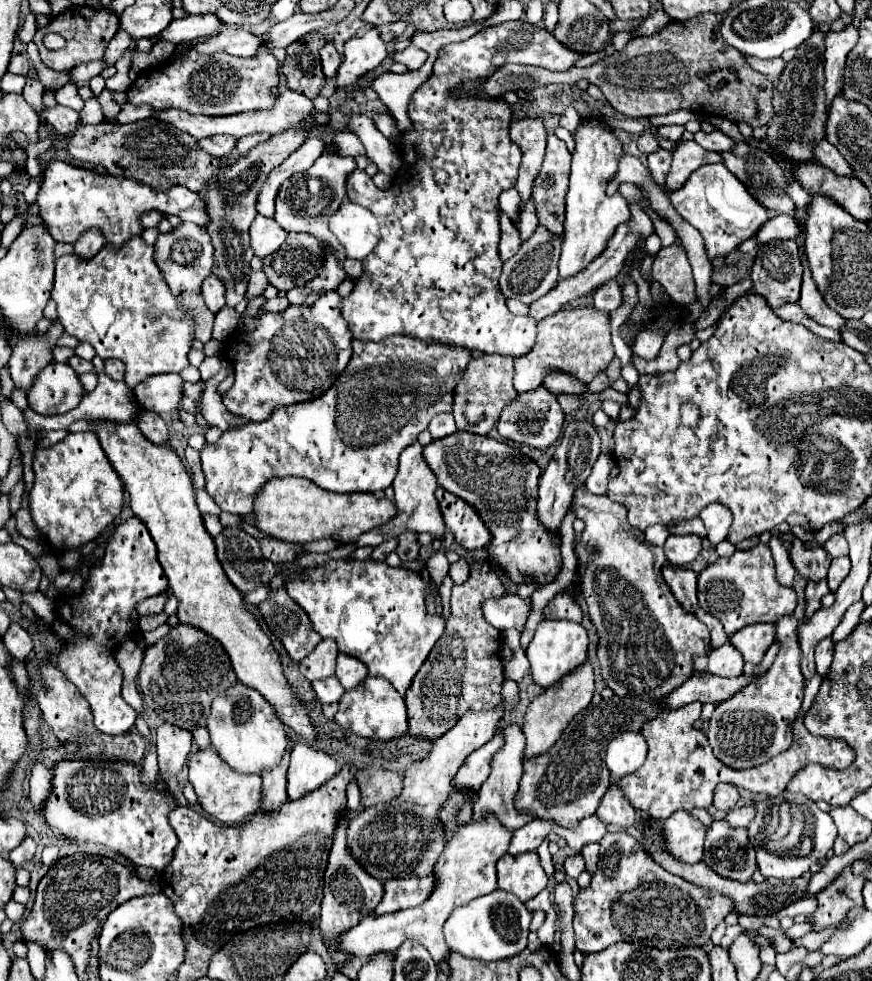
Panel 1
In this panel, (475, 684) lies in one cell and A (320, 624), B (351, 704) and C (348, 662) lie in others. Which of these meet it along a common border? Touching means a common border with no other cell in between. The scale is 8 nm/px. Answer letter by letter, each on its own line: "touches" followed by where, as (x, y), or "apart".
A: touches (426, 658)
B: touches (406, 713)
C: apart

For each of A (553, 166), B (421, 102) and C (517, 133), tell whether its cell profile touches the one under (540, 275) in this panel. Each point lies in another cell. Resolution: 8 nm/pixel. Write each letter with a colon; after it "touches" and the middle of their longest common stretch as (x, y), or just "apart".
A: touches (550, 231)
B: touches (499, 281)
C: apart

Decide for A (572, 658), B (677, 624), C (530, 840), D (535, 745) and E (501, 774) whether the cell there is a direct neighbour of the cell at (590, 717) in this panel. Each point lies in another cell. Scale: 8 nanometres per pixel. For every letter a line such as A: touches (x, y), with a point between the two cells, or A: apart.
A: apart
B: touches (636, 697)
C: touches (549, 820)
D: touches (559, 737)
E: touches (515, 793)

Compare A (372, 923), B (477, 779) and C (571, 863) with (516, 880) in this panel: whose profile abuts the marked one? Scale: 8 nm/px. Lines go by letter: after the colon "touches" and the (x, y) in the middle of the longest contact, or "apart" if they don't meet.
A: touches (495, 869)
B: apart
C: apart

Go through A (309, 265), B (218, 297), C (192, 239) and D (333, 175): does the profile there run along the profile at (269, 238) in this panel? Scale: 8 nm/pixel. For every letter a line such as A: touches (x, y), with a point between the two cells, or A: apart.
A: touches (278, 248)
B: apart
C: apart
D: touches (280, 225)

